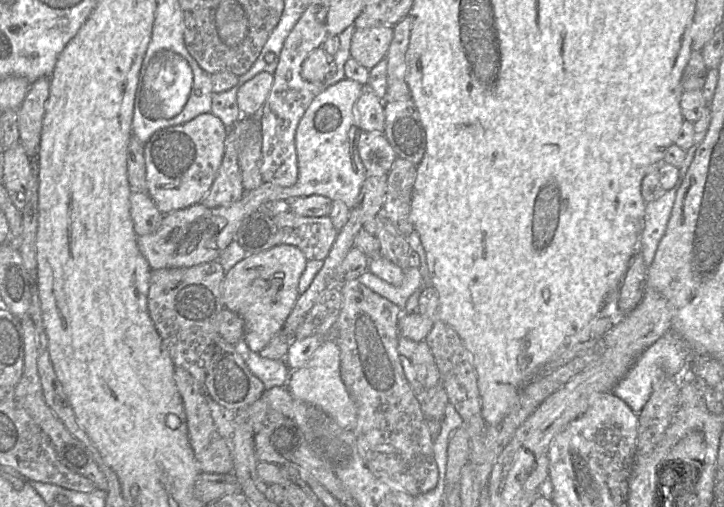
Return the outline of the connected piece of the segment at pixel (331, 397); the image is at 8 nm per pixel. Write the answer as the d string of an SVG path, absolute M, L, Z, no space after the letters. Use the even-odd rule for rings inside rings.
M326 338L304 366L292 370L285 385L291 395L312 404L329 415L341 428L353 430L357 422L357 409L340 375L340 349Z

